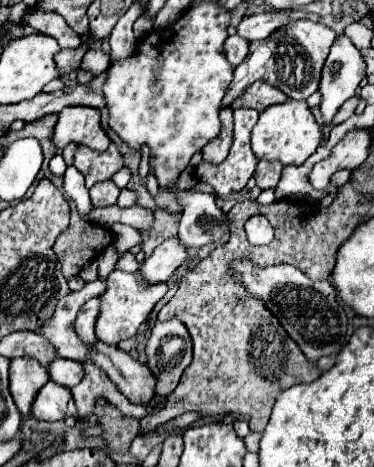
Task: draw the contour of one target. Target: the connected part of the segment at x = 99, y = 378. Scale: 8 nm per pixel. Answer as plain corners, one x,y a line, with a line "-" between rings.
82,361
82,365
84,365
84,377
76,387
70,389
74,403
78,407
80,419
84,419
86,415
90,415
94,411
94,405
98,399
108,401
122,415
136,417
136,419
142,419
142,417
146,417
146,415
150,415
156,409
162,409
166,405
166,397
154,399
150,405
134,405
116,389
116,385
112,385
108,375
96,363

